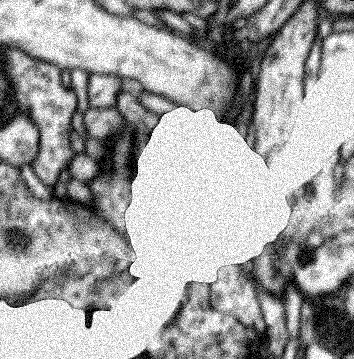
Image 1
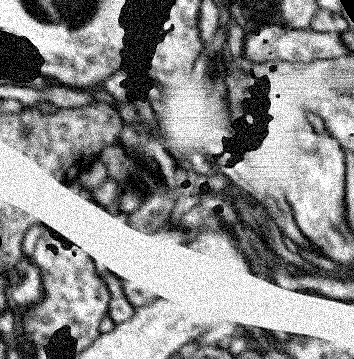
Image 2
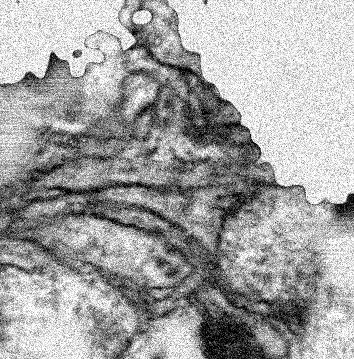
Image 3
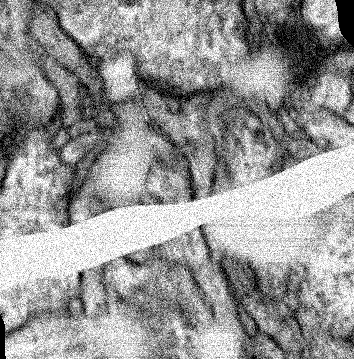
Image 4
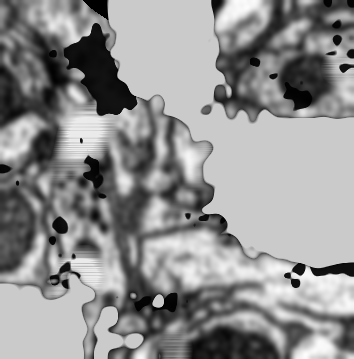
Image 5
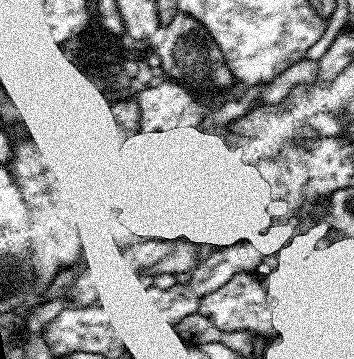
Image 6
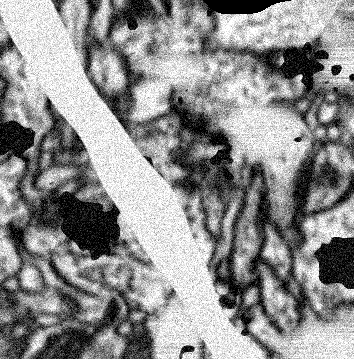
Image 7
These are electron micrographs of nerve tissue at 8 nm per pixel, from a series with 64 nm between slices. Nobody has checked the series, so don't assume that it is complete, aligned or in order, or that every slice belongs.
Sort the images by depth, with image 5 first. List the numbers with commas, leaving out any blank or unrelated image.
5, 1, 2, 3, 4, 7, 6

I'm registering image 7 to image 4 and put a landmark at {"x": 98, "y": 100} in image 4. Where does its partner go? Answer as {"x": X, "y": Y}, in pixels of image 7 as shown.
{"x": 126, "y": 116}

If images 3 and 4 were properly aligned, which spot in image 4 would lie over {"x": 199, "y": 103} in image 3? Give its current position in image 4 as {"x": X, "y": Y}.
{"x": 91, "y": 169}

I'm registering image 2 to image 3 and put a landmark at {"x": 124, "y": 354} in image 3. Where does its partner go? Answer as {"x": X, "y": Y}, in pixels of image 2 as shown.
{"x": 341, "y": 57}

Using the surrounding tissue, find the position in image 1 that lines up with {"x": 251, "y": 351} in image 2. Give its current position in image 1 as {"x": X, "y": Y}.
{"x": 205, "y": 12}

